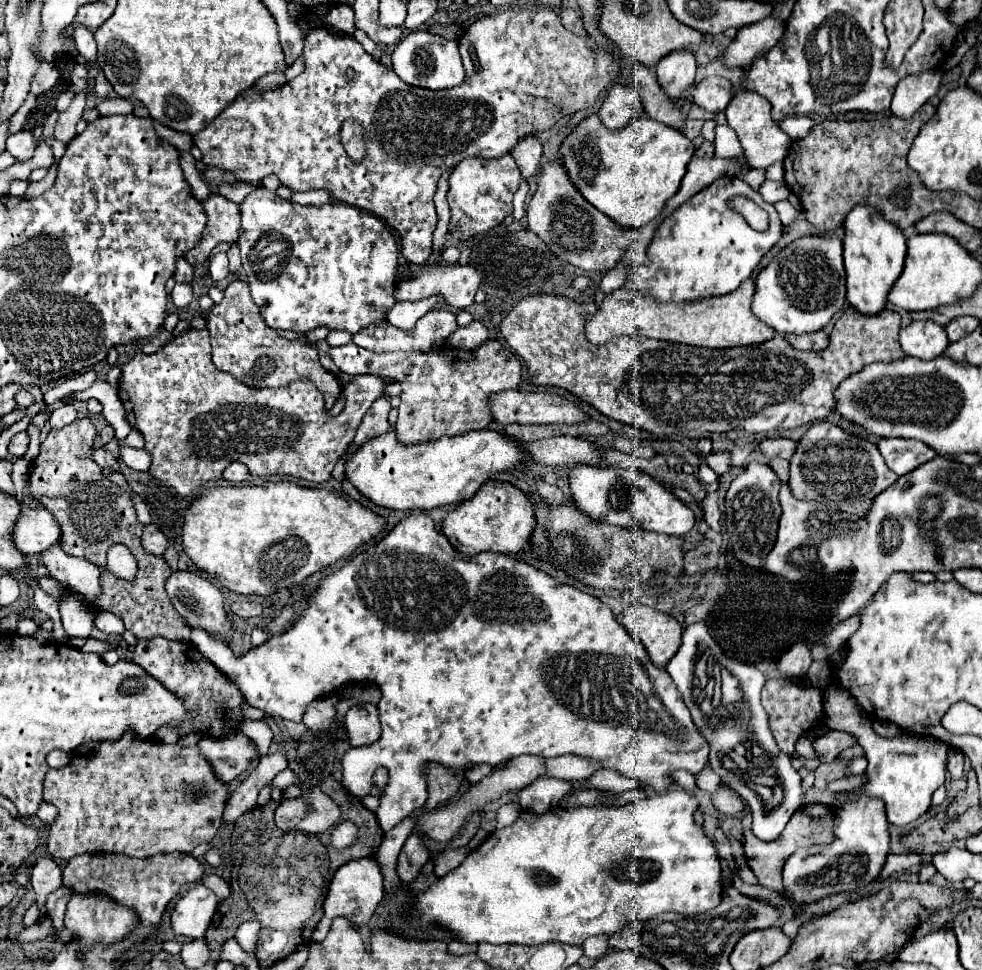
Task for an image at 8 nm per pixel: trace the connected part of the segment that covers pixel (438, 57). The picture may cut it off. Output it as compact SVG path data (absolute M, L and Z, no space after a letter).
M424 31L408 33L392 53L392 69L394 73L408 85L424 87L424 89L448 89L460 85L464 81L464 67L460 61L456 41L428 41Z

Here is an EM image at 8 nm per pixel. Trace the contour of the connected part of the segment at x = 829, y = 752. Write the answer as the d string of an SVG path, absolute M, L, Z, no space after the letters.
M828 731L828 733L812 739L812 747L814 747L814 753L820 763L834 761L842 749L846 749L854 743L856 743L854 737L850 737L848 733L842 733L842 731Z

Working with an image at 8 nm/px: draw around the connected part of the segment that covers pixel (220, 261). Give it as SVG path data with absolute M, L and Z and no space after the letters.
M218 253L210 259L210 277L212 277L212 281L224 281L228 277L228 257L226 257L226 253Z

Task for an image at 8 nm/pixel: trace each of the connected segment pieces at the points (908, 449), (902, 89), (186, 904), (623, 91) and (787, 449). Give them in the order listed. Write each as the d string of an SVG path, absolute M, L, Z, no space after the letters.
M880 439L878 449L880 449L888 469L892 469L898 477L908 475L922 463L936 457L936 453L932 453L932 449L928 449L928 445L924 445L922 441Z
M928 71L928 73L904 77L904 81L898 83L892 99L892 107L890 107L892 113L902 119L912 117L932 95L936 95L940 77L942 77L940 71Z
M194 885L178 899L172 911L172 929L188 939L204 939L204 933L218 907L218 897L206 885Z
M612 85L612 91L606 95L600 107L600 119L612 131L628 125L630 119L642 115L642 101L640 95L628 85Z
M778 437L778 439L764 439L760 443L760 449L764 453L764 457L774 459L774 457L782 457L782 459L790 459L796 451L796 443L792 439L786 437Z

